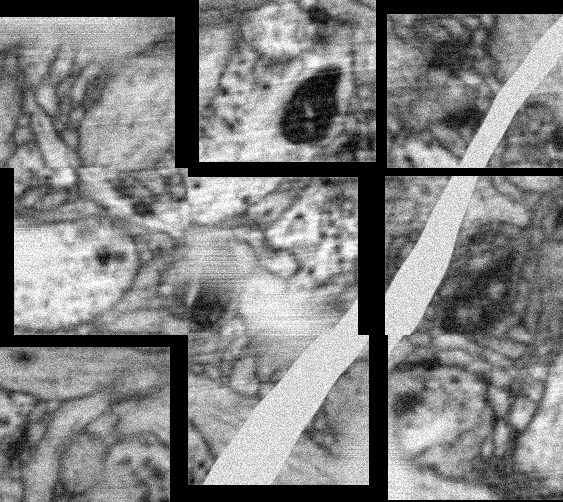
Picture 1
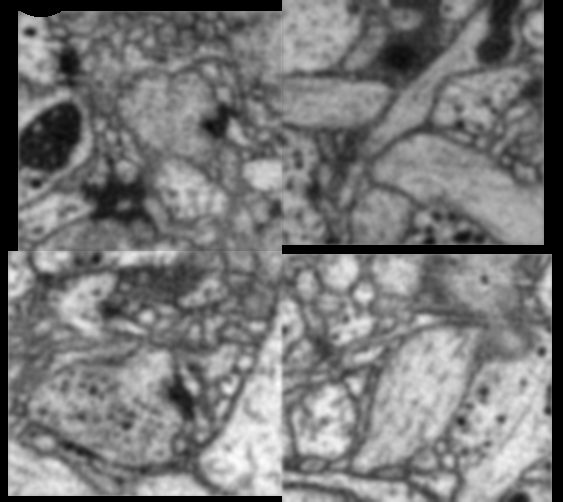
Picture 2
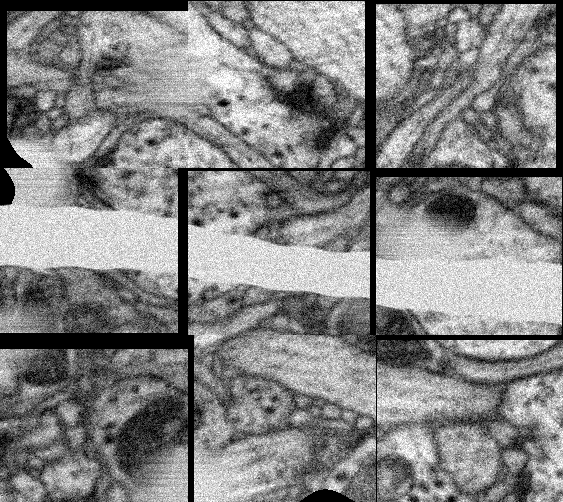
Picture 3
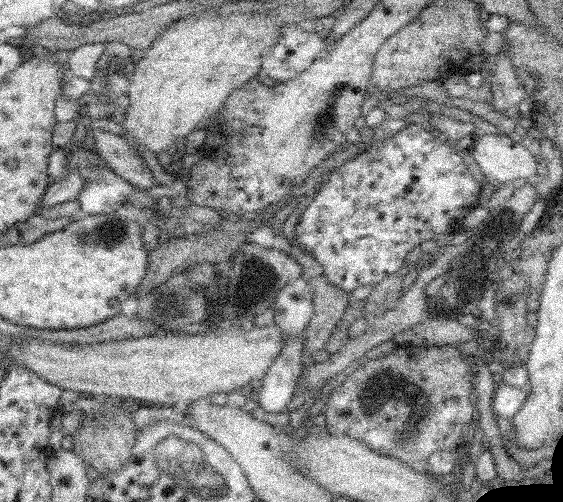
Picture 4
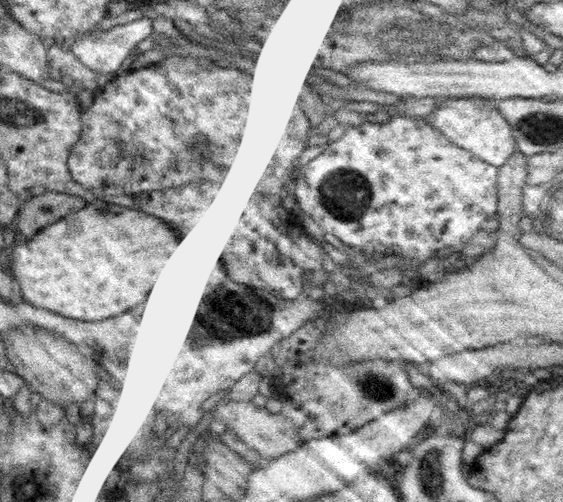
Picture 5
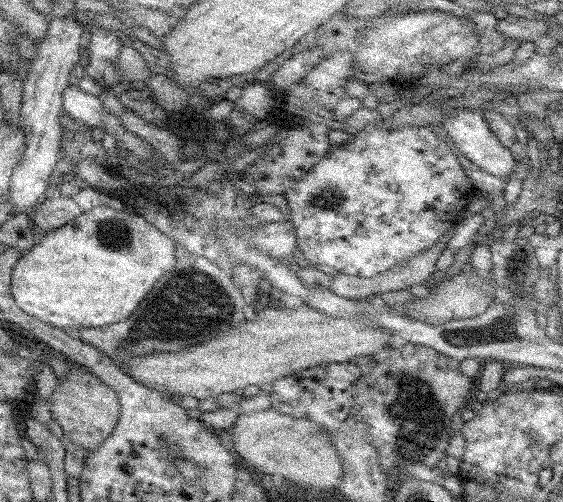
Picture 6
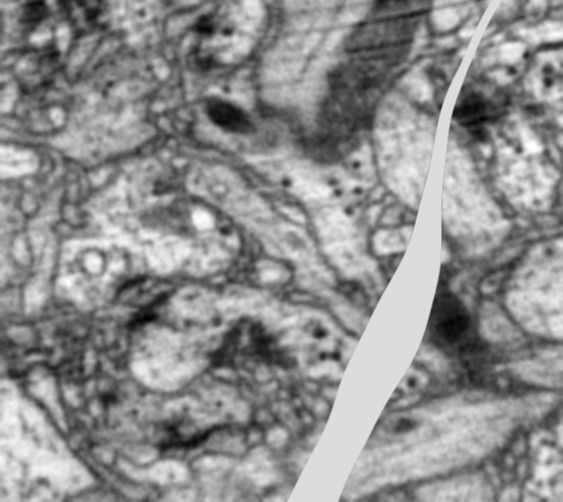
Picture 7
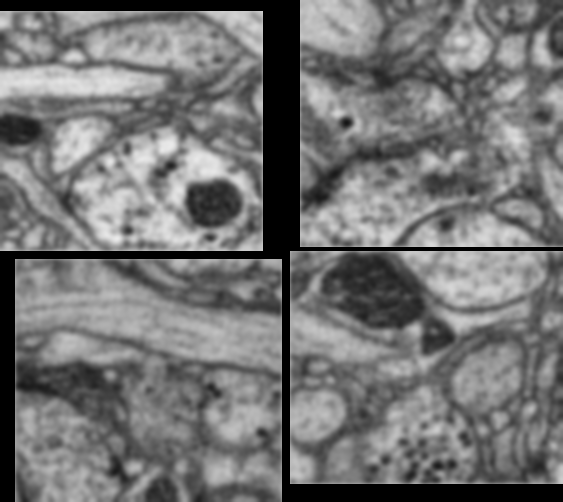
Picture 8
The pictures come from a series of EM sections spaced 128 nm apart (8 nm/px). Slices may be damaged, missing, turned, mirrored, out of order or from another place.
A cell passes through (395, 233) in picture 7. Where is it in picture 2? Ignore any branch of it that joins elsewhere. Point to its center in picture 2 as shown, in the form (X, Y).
(400, 493)

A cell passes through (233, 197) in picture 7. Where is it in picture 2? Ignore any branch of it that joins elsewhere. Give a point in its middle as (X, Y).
(490, 40)

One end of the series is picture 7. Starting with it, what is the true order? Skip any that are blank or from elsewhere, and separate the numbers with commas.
7, 2, 1, 4, 3, 6, 8, 5

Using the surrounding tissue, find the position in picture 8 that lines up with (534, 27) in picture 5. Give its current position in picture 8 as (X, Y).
(37, 25)

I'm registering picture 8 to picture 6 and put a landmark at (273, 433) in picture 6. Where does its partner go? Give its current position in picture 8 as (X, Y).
(297, 414)

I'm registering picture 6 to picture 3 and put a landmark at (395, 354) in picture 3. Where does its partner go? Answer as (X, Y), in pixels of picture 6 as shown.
(167, 330)

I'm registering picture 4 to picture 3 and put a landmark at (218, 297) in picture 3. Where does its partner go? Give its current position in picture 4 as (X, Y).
(337, 274)

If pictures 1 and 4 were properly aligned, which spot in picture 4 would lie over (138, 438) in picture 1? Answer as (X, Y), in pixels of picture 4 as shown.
(174, 440)

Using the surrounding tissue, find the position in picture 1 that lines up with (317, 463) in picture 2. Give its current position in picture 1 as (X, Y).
(45, 199)

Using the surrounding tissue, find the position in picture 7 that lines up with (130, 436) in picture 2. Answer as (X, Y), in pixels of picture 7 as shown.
(140, 434)

